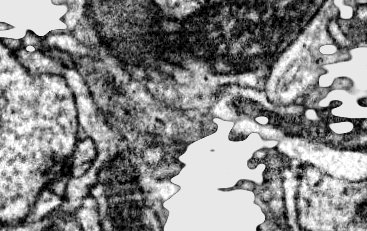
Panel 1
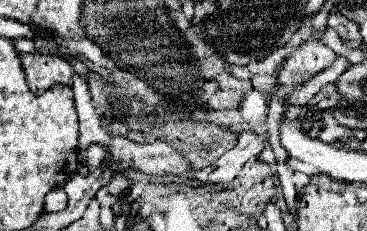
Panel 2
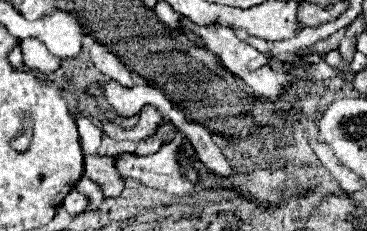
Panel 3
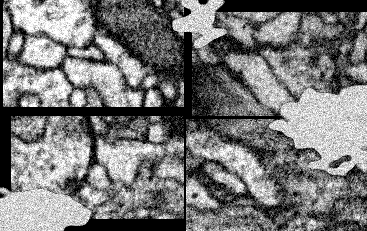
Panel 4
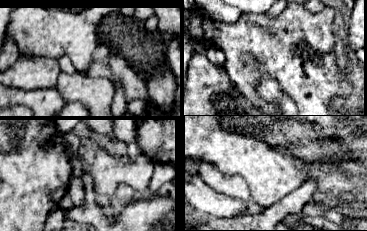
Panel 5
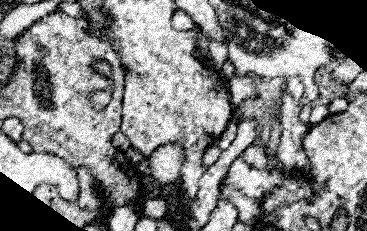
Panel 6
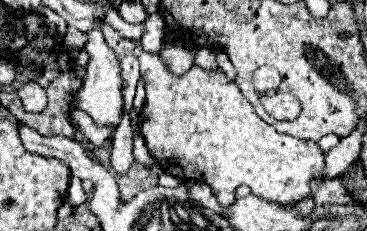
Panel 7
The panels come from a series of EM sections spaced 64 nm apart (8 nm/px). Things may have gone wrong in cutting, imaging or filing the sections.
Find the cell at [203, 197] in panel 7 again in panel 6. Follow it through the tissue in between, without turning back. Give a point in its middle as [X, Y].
[217, 53]

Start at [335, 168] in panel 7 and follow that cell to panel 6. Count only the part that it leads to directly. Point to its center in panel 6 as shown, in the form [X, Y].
[19, 18]

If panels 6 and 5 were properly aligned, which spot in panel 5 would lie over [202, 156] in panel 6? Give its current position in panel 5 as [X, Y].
[141, 101]

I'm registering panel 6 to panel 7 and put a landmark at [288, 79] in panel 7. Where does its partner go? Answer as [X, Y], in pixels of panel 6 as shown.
[77, 85]

